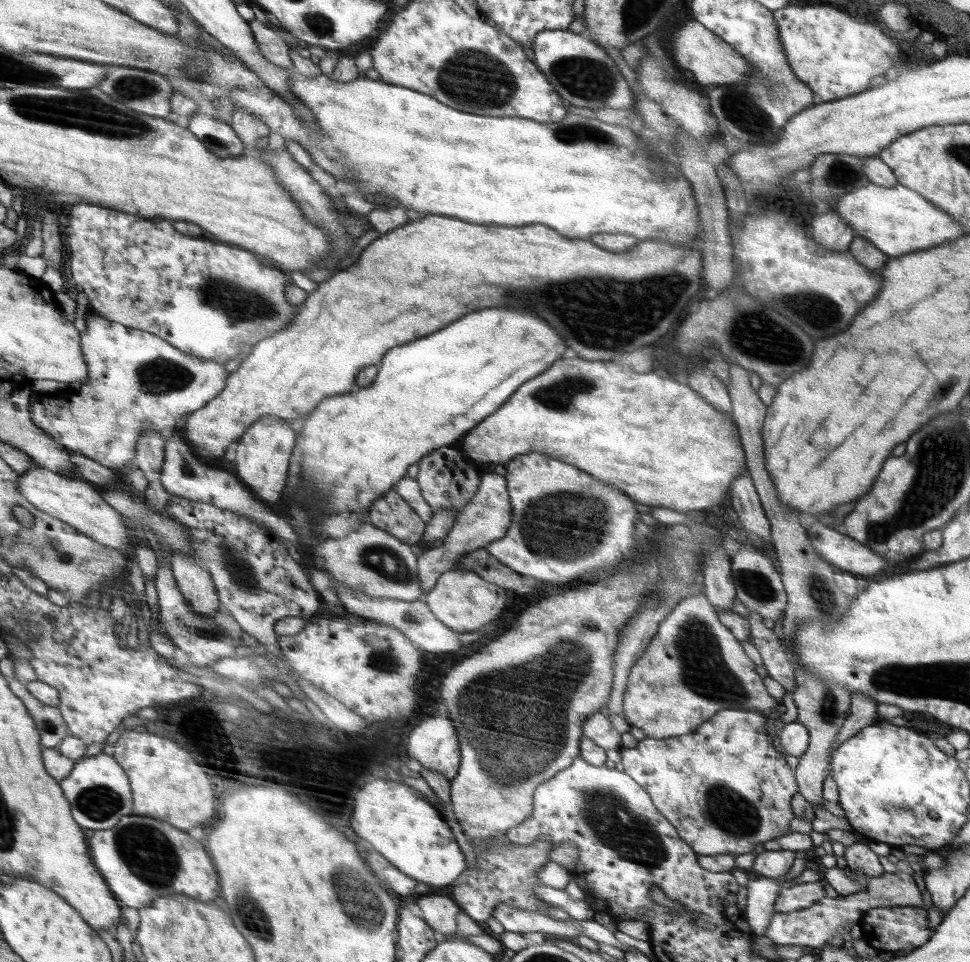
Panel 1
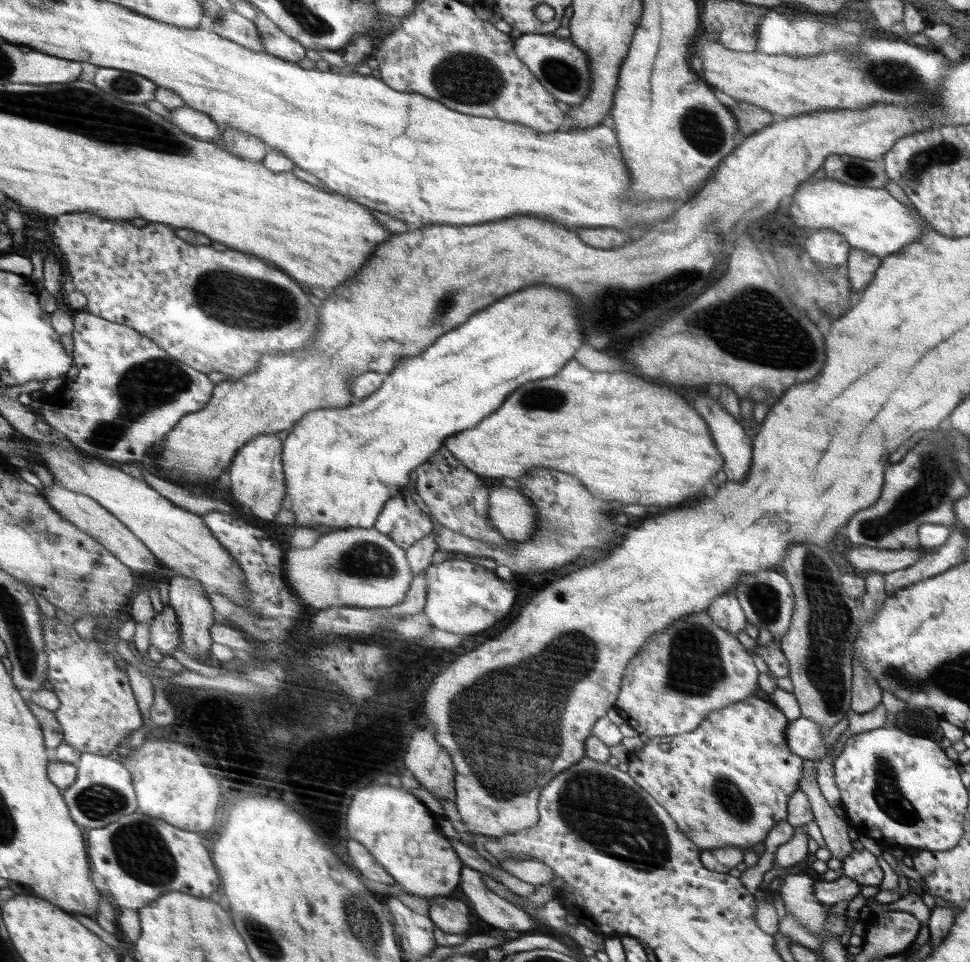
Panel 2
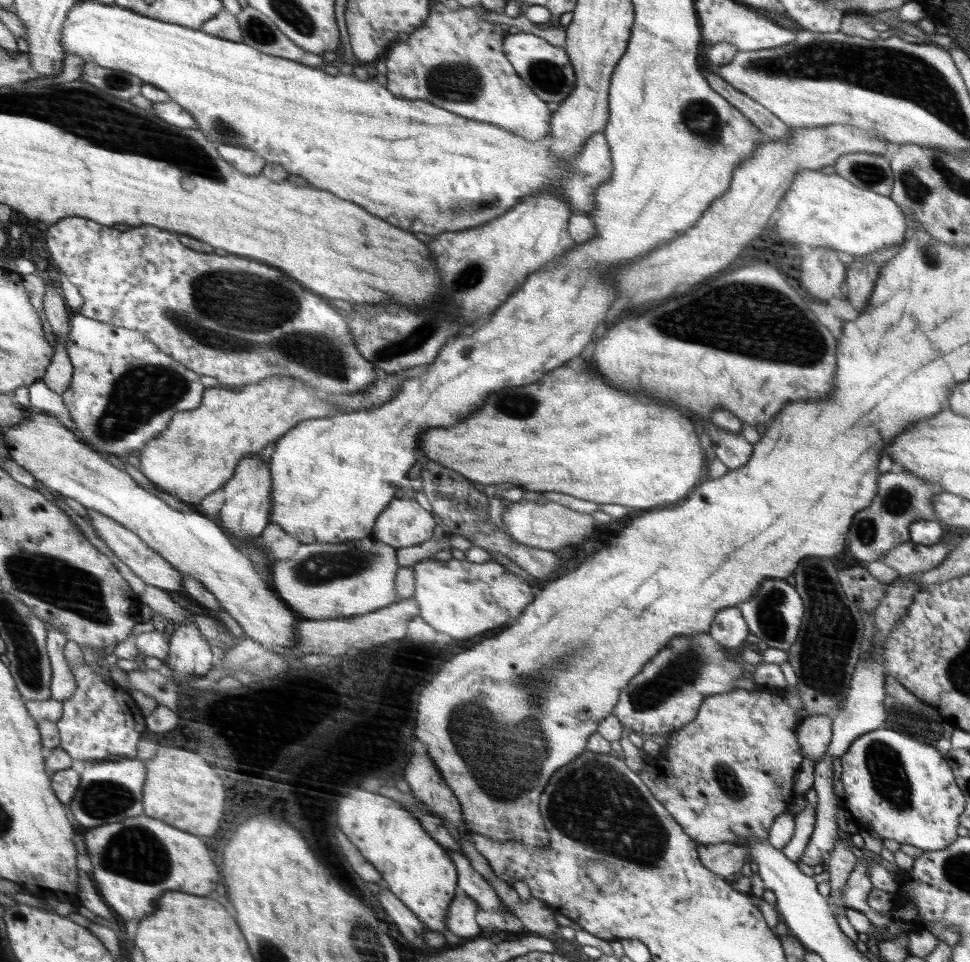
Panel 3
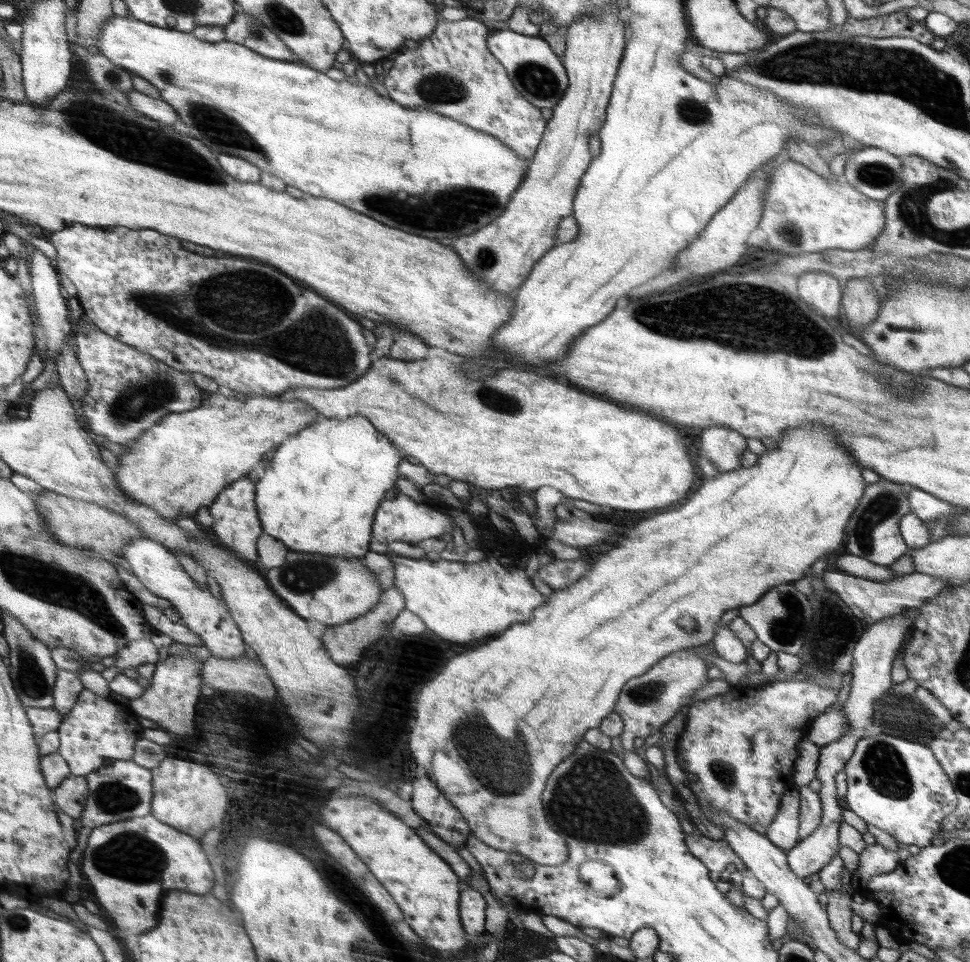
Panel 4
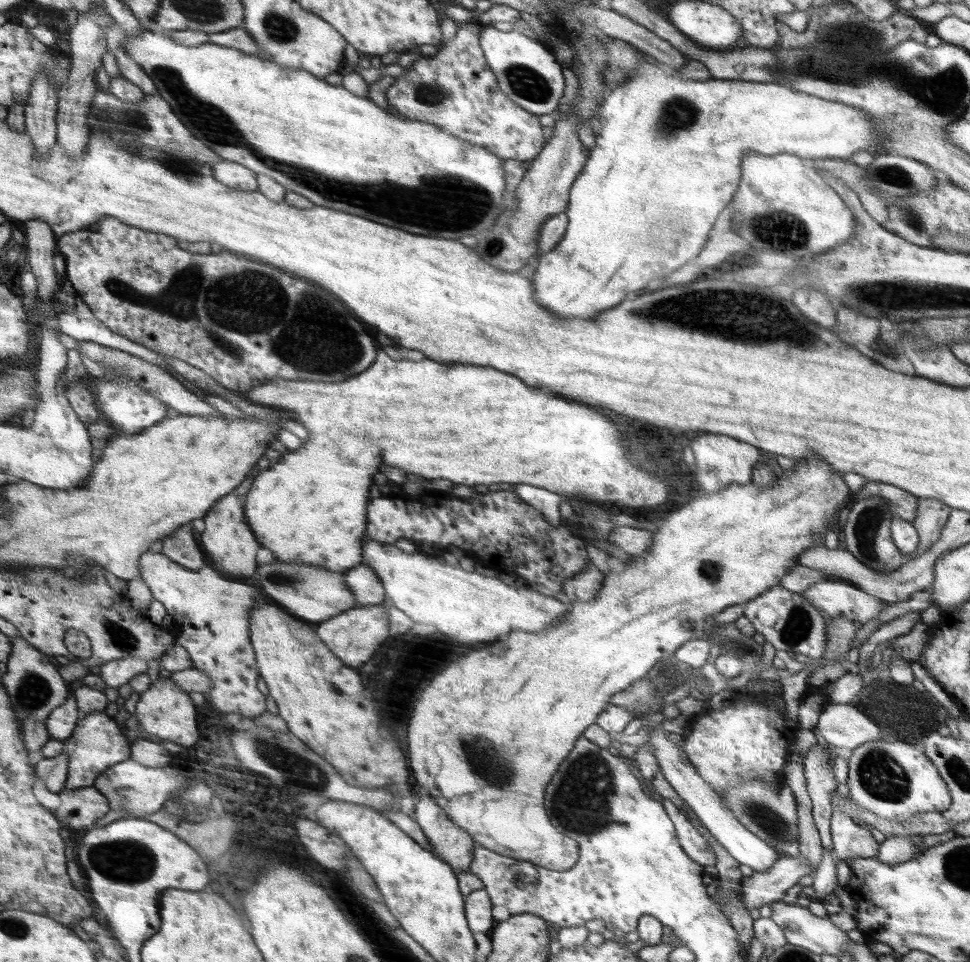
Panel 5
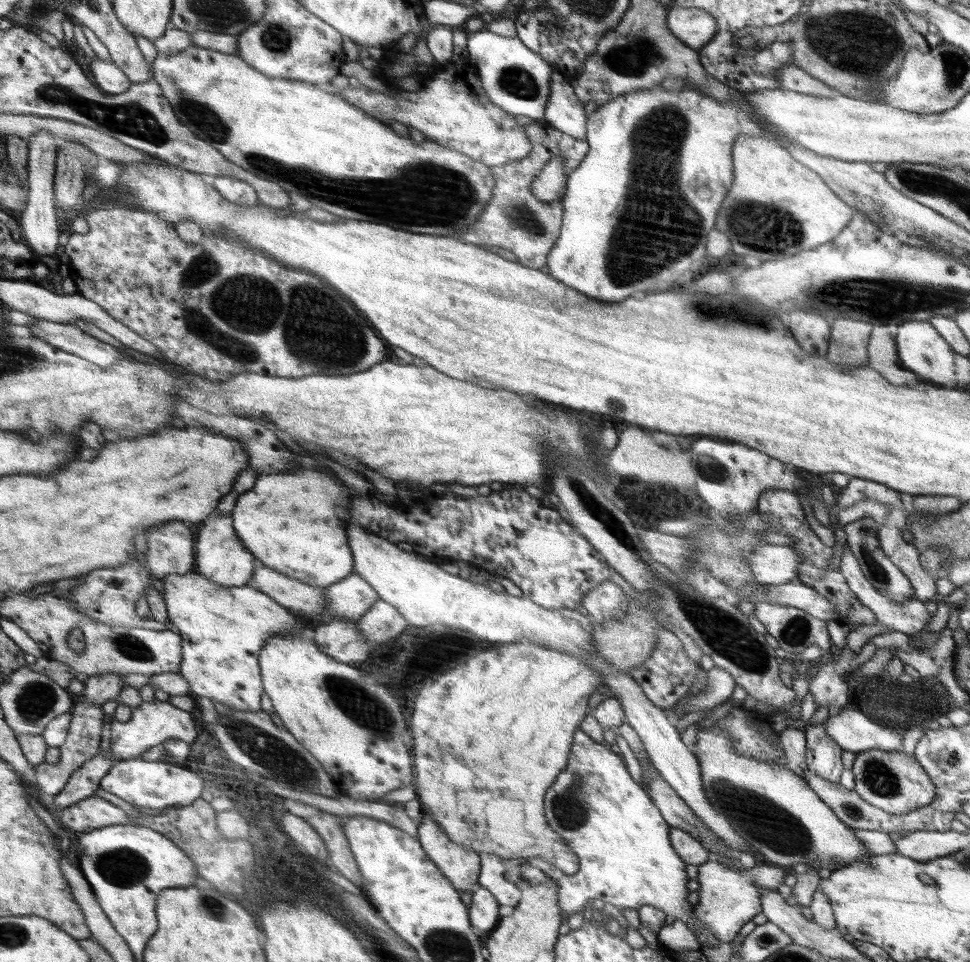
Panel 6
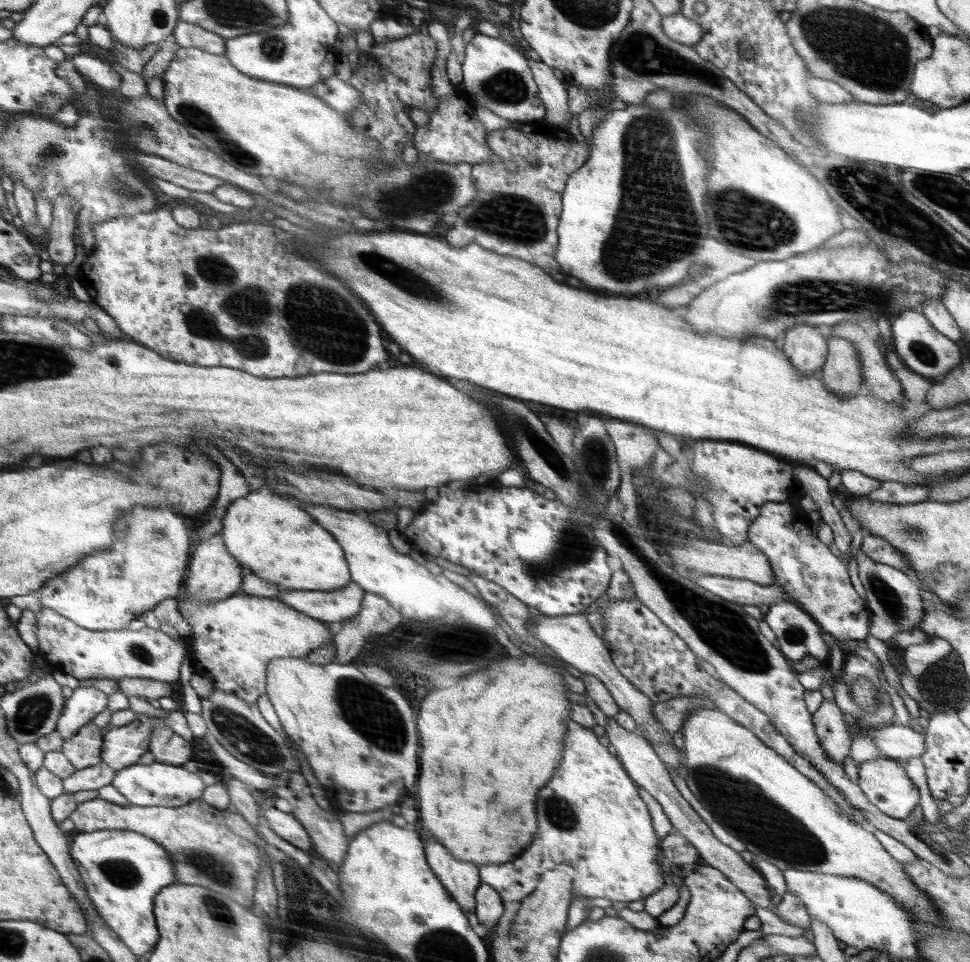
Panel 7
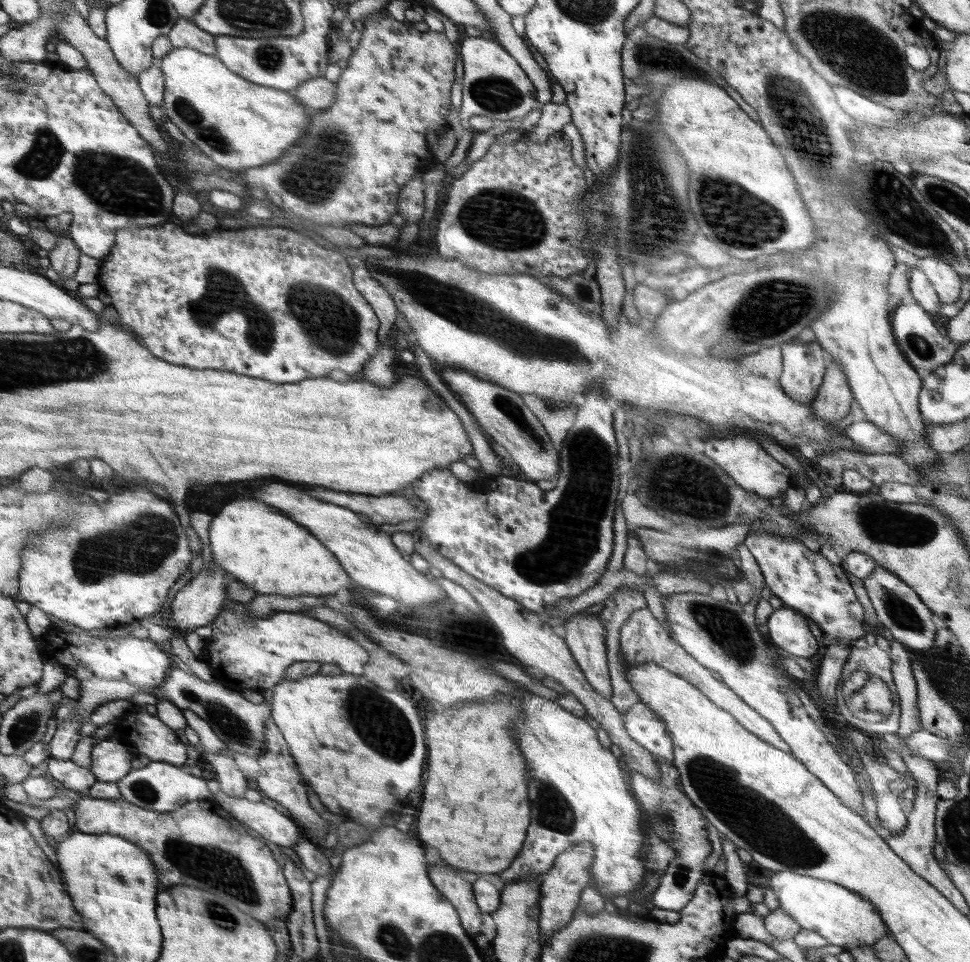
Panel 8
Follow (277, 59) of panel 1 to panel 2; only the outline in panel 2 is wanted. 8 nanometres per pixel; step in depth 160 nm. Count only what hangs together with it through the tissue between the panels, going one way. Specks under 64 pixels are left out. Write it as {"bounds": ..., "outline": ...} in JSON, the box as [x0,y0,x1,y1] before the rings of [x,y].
{"bounds":[209,9,264,52],"outline":[[[232,9],[222,10],[220,20],[209,24],[213,32],[248,50],[264,52],[264,47],[260,45],[260,33],[258,33],[254,22],[240,16]]]}

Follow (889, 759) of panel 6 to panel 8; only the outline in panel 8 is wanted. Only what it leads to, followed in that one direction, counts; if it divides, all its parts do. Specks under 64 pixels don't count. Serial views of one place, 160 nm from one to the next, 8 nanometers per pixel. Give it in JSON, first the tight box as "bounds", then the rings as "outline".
{"bounds":[872,789,908,836],"outline":[[[873,789],[872,793],[876,801],[878,819],[880,824],[889,830],[888,835],[896,836],[902,833],[903,828],[908,826],[908,816],[902,811],[898,802],[903,797],[902,793],[901,796],[892,791],[878,794]]]}

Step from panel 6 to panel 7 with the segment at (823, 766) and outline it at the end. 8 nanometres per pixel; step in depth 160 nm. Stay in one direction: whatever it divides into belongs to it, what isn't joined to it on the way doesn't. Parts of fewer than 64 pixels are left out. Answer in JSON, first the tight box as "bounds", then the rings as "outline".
{"bounds":[813,699,852,764],"outline":[[[823,699],[813,714],[815,732],[819,741],[831,759],[838,764],[842,764],[844,758],[849,756],[852,741],[843,714],[835,699]]]}

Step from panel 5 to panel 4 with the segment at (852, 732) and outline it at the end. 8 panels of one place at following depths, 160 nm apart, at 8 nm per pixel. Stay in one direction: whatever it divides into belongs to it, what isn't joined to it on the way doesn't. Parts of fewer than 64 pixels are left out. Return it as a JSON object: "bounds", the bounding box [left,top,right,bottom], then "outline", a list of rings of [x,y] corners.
{"bounds":[807,709,847,747],"outline":[[[828,709],[818,715],[811,724],[807,738],[816,746],[823,747],[831,742],[836,742],[847,728],[847,718],[842,709]]]}

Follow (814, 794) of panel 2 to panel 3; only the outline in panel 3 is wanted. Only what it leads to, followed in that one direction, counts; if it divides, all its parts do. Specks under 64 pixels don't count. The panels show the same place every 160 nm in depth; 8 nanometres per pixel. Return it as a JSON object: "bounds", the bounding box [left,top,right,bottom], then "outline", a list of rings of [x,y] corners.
{"bounds":[828,838,859,914],"outline":[[[837,838],[828,862],[830,873],[830,902],[835,914],[845,912],[847,904],[843,895],[850,873],[857,865],[859,858],[855,857],[844,840]]]}

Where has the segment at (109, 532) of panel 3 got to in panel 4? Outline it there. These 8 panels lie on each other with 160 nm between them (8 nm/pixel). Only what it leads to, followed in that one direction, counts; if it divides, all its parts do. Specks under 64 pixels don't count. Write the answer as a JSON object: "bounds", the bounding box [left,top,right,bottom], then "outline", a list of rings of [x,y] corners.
{"bounds":[125,537,246,658],"outline":[[[148,537],[135,538],[129,544],[125,559],[130,563],[139,580],[155,595],[172,602],[183,616],[181,623],[197,633],[203,644],[218,658],[239,658],[244,656],[246,646],[238,632],[238,624],[233,619],[225,600],[214,597],[208,586],[202,586],[181,564],[171,548],[159,540]]]}

